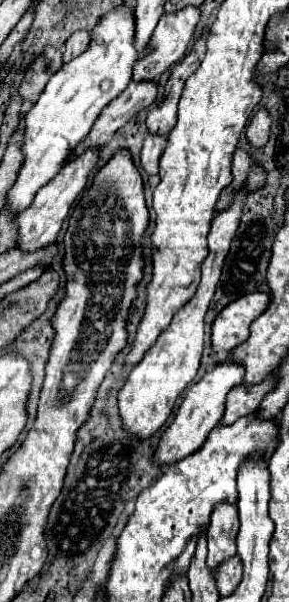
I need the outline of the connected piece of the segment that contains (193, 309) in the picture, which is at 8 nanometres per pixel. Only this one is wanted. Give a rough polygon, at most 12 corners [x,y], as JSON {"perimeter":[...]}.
{"perimeter":[[245,190],[215,214],[195,296],[119,390],[123,426],[149,438],[197,374],[203,318]]}

